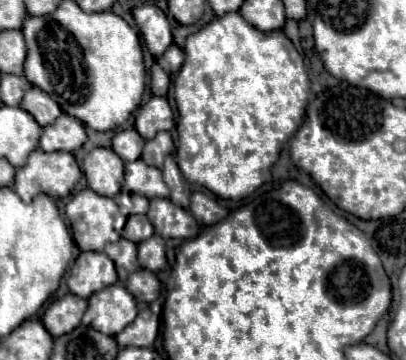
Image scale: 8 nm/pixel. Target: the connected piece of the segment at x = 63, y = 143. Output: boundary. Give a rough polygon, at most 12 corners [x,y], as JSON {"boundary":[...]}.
{"boundary":[[68,114],[46,126],[40,148],[74,152],[86,142],[84,124]]}

